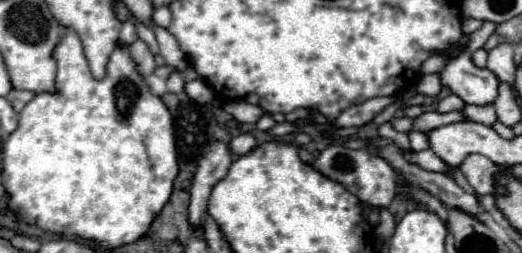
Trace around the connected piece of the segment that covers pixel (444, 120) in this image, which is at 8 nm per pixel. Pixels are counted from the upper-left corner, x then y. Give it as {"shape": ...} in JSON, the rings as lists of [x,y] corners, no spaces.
{"shape":[[[432,110],[432,112],[420,114],[420,116],[414,120],[412,130],[430,132],[430,130],[434,130],[434,128],[438,128],[438,126],[454,124],[454,122],[460,122],[460,120],[464,120],[460,112],[446,112],[446,114],[442,114],[442,112],[434,112],[434,110]]]}

